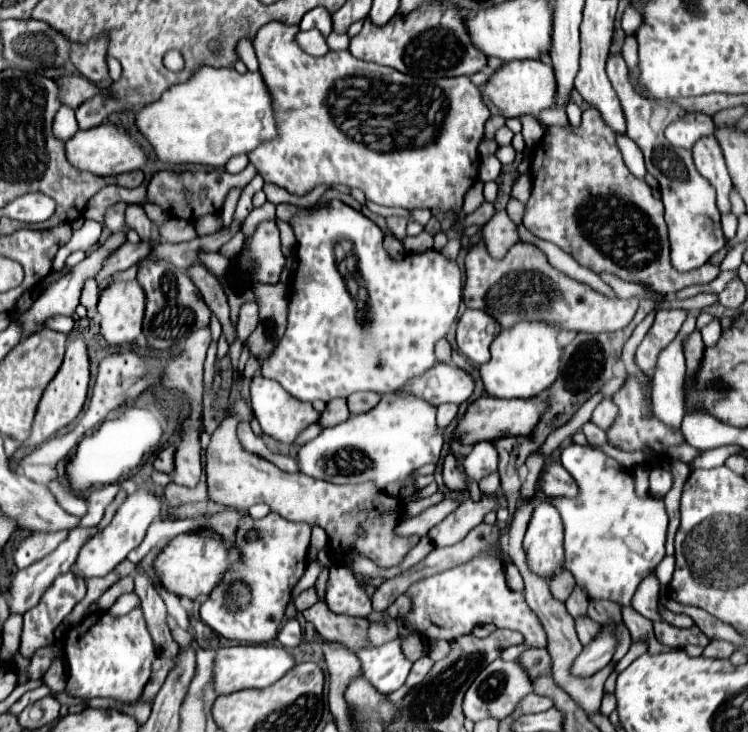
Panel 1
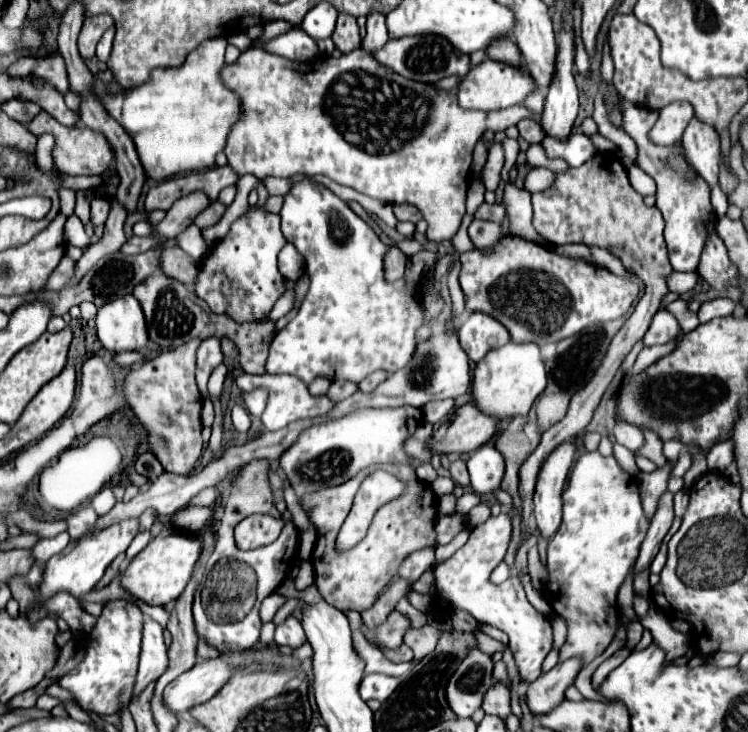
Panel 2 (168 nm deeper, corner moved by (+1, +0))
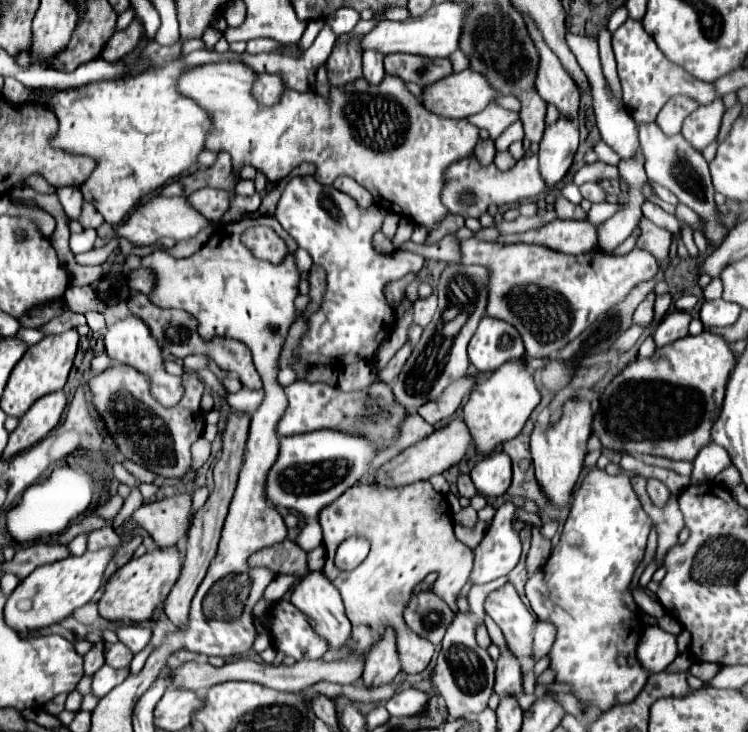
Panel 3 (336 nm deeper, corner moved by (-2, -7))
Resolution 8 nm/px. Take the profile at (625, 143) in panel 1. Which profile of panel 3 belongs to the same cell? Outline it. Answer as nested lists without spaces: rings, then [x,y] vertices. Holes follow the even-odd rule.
[[[622,6],[622,8],[618,8],[612,16],[610,16],[610,20],[608,20],[608,30],[610,32],[614,32],[624,20],[628,18],[628,10],[626,10],[626,6]]]

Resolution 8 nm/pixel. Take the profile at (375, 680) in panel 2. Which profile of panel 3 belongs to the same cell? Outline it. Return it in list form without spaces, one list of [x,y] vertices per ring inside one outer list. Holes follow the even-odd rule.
[[[404,688],[388,700],[386,708],[392,716],[418,716],[428,710],[428,702],[430,696],[426,692],[420,692],[416,688]]]

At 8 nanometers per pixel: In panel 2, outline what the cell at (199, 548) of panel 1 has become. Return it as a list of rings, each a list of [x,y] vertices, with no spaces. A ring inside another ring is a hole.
[[[183,533],[157,535],[129,563],[129,567],[123,571],[121,583],[133,597],[143,599],[149,605],[171,605],[185,591],[185,585],[189,583],[189,579],[195,571],[195,565],[199,561],[201,549],[203,549],[203,541],[199,537],[193,537],[193,535],[183,535]]]

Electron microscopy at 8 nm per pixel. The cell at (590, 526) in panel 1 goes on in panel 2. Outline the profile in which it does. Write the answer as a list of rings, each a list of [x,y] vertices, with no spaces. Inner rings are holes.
[[[599,451],[581,453],[571,469],[567,489],[563,491],[563,523],[547,547],[549,583],[545,585],[543,595],[553,611],[561,615],[569,627],[567,641],[561,647],[561,661],[569,657],[583,657],[587,665],[611,643],[619,621],[617,593],[639,557],[639,549],[649,525],[651,519],[641,507],[637,479],[621,469],[613,455],[603,457]]]

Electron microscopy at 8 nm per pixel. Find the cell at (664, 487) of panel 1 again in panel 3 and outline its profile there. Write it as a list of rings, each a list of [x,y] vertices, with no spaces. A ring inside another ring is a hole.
[[[706,444],[698,452],[698,456],[694,458],[692,464],[694,464],[694,470],[692,470],[690,482],[692,484],[702,484],[702,482],[714,480],[722,470],[726,470],[732,464],[732,460],[722,446]]]

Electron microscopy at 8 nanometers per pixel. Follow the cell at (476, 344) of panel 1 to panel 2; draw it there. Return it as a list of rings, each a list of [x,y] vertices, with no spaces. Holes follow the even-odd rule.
[[[471,313],[459,329],[459,343],[467,357],[477,363],[487,355],[489,349],[505,343],[503,331],[507,329],[503,329],[503,325],[493,317],[485,313]]]

